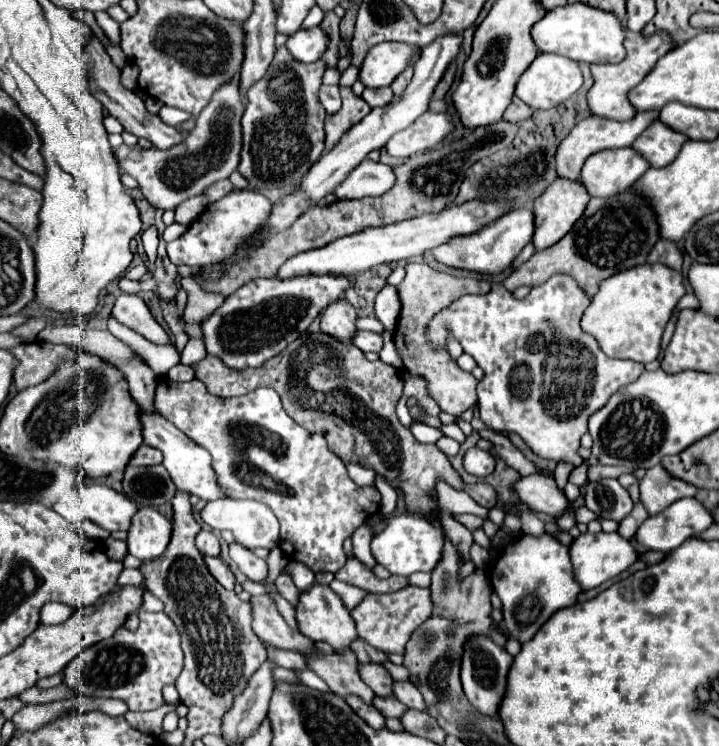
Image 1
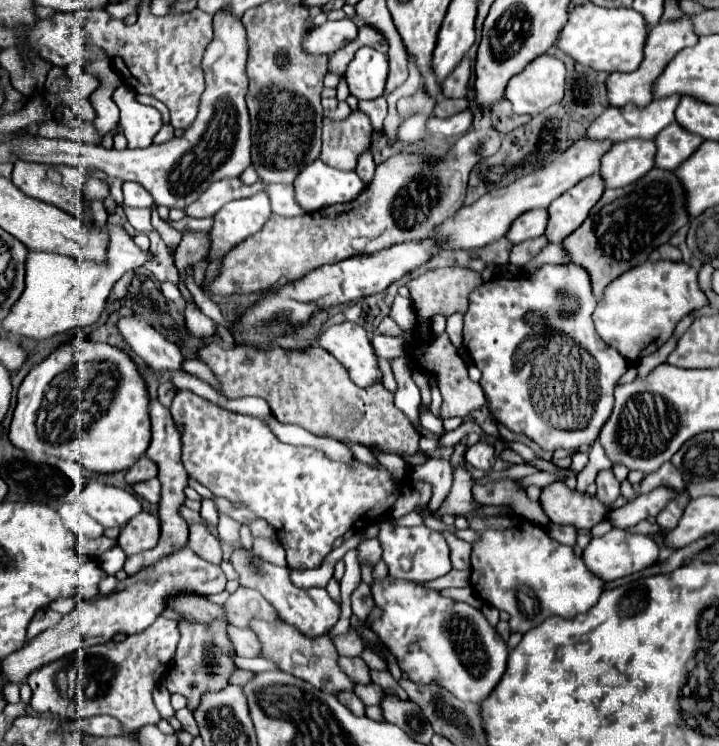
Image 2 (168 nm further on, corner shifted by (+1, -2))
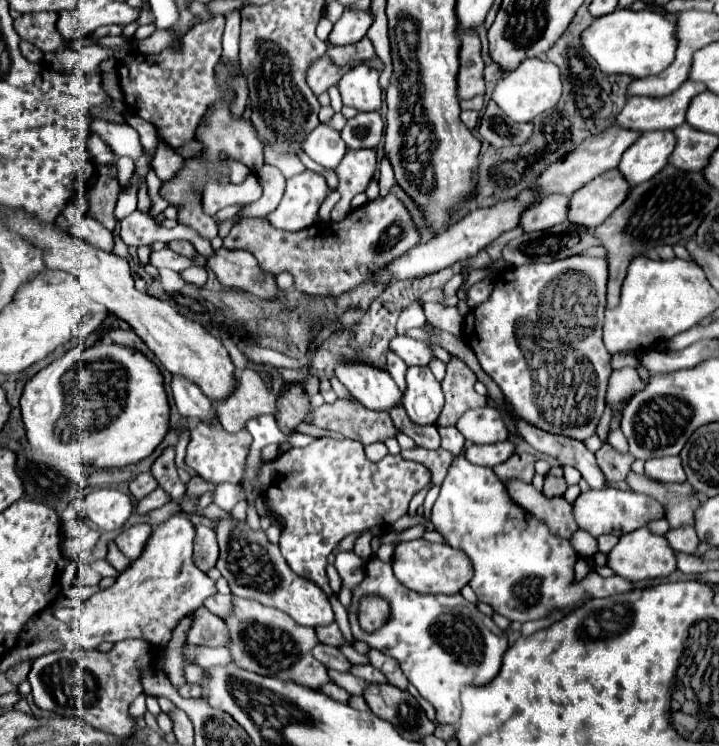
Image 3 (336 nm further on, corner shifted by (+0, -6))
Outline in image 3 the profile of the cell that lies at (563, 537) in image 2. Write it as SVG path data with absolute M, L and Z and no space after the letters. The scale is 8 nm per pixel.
M577 530L577 532L573 534L571 546L573 546L579 554L583 554L583 556L595 556L595 554L599 552L599 550L597 550L597 540L595 540L591 534L583 532L583 530Z

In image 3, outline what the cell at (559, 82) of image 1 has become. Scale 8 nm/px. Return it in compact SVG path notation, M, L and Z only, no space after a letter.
M539 58L523 60L515 70L507 72L493 88L493 100L509 118L515 118L515 122L531 122L545 110L551 110L559 102L559 98L561 98L559 66Z

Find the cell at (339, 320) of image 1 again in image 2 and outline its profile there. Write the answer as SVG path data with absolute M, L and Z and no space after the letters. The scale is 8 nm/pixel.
M334 324L320 334L318 344L346 366L354 384L370 386L382 378L376 356L370 350L370 338L360 324Z

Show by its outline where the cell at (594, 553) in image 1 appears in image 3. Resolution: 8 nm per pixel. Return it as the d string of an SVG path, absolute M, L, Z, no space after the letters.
M649 528L635 530L633 534L621 536L619 544L609 552L609 568L613 568L619 576L639 582L639 580L649 580L649 578L667 578L677 570L677 558L675 552L671 550L669 542L665 536L653 534Z

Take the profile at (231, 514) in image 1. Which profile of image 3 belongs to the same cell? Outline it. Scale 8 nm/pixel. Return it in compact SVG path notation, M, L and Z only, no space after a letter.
M219 484L215 488L215 504L219 504L223 510L233 510L233 506L243 500L243 490L237 484Z

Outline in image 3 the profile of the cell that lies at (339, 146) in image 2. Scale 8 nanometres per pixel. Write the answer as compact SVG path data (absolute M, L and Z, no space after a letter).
M347 150L341 164L337 166L339 174L339 188L341 200L333 206L329 214L329 222L337 224L341 218L345 218L347 210L351 210L351 200L365 192L371 178L375 176L377 168L377 154L375 150Z

